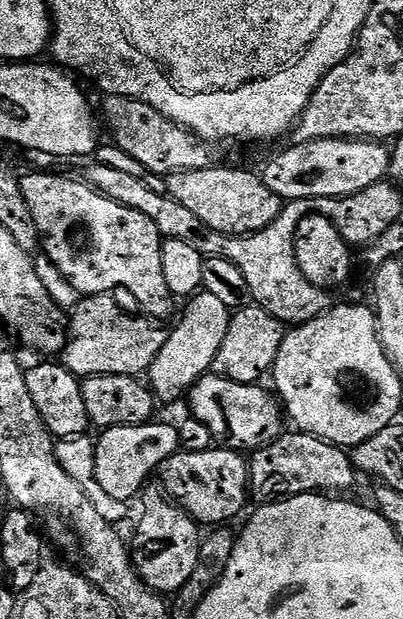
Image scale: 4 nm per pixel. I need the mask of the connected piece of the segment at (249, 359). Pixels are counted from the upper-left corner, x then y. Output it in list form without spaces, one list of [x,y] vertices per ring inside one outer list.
[[[255,305],[239,308],[229,318],[226,341],[222,341],[218,357],[214,357],[211,374],[239,383],[259,384],[260,378],[263,375],[265,378],[276,364],[278,349],[282,349],[285,334],[286,325],[266,309]]]

